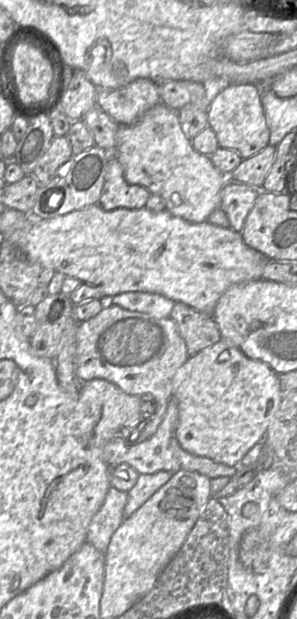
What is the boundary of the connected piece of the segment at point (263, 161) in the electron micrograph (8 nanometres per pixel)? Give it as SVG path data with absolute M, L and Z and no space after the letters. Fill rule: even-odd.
M268 144L257 154L243 159L229 176L225 176L226 182L241 182L262 190L262 184L272 167L275 154L276 146Z

